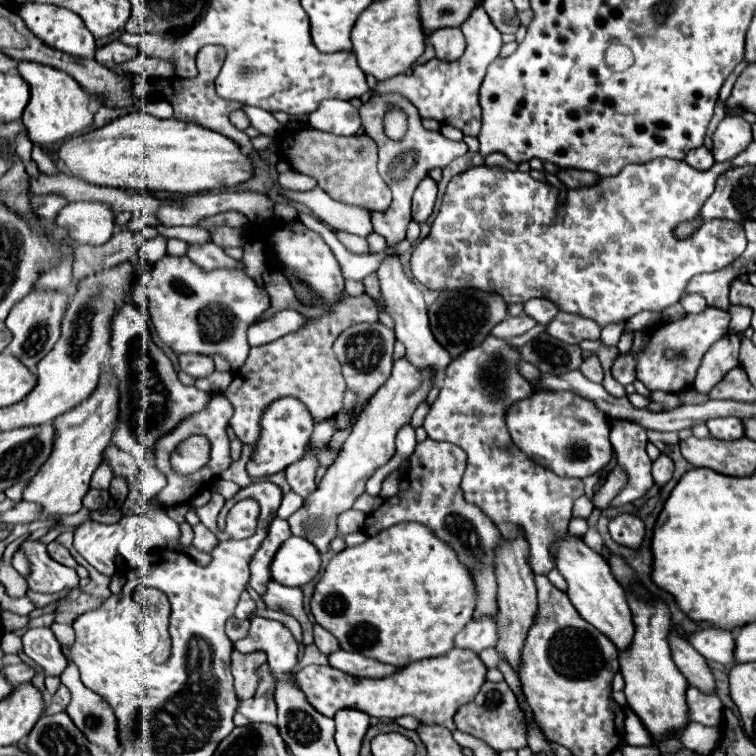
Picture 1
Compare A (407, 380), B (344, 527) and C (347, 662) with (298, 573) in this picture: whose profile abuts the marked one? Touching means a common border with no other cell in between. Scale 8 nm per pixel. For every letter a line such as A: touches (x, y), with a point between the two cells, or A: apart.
A: touches (309, 541)
B: apart
C: apart

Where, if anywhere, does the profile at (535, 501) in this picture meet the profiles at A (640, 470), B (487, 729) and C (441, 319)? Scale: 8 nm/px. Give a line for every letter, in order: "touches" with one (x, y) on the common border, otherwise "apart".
A: apart
B: apart
C: touches (471, 347)

